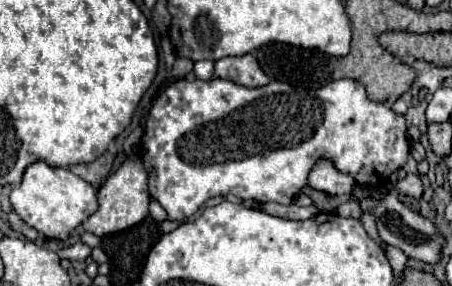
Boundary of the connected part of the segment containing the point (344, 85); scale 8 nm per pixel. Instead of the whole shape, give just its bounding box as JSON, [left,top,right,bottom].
[141,78,409,222]

